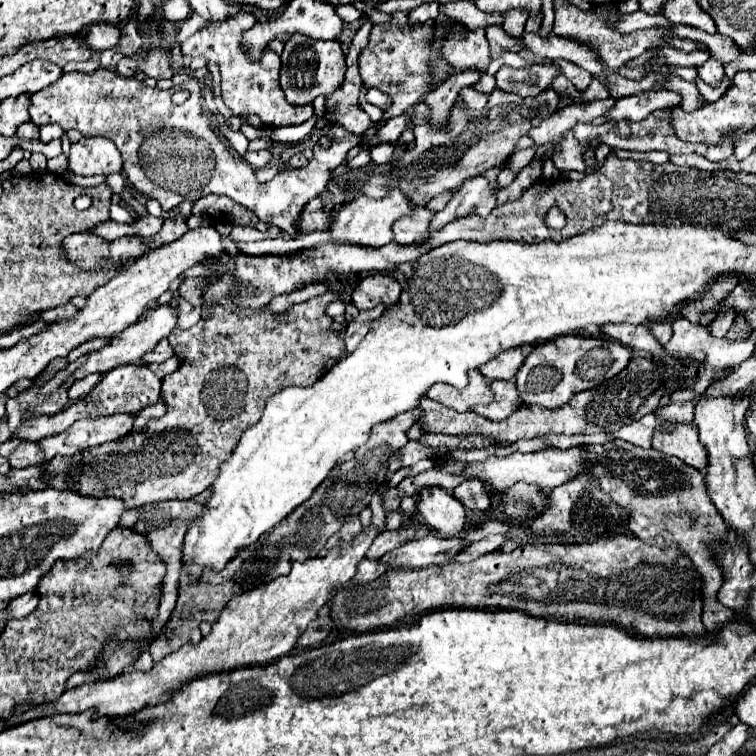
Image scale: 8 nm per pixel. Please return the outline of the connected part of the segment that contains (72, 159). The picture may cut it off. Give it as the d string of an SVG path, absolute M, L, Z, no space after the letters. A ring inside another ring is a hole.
M82 138L70 148L68 170L80 176L108 176L122 170L122 158L108 138Z

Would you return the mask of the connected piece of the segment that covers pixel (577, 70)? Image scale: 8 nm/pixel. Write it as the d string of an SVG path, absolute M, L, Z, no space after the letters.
M552 60L552 62L556 62L556 64L560 66L562 74L564 74L578 90L586 90L588 84L590 84L592 78L594 78L588 70L580 68L580 66L574 64L574 62L568 62L568 60Z

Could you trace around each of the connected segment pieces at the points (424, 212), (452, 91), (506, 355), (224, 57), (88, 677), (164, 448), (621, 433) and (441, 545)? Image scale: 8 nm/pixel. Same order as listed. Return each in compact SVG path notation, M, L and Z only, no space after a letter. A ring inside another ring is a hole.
M420 206L420 208L414 210L412 216L404 216L400 220L396 220L396 224L394 224L394 240L400 242L400 244L408 244L408 242L412 244L418 238L426 236L434 214L436 212L428 210L426 206Z
M466 68L466 70L456 70L450 74L440 86L436 86L432 92L424 94L422 100L432 106L432 126L444 124L444 120L450 116L450 108L458 96L458 92L464 86L476 84L480 80L480 70L478 68Z
M512 348L512 352L502 352L502 356L496 356L496 360L490 360L484 364L484 368L478 368L488 380L514 380L518 368L524 364L524 352L520 348Z
M242 10L240 16L234 16L232 20L224 20L224 24L212 24L212 28L204 28L190 36L181 45L184 55L196 57L204 56L207 60L214 60L222 74L222 100L232 110L234 116L260 116L262 122L270 126L294 126L306 122L314 114L314 106L294 106L284 98L284 92L280 88L280 60L278 54L270 48L266 48L260 56L260 60L252 60L248 56L248 50L242 44L242 36L246 30L250 30L256 24L256 16Z
M75 672L71 677L70 681L67 681L66 686L67 688L74 688L76 686L82 685L84 683L92 682L93 680L96 680L98 677L90 674L90 673L84 673L84 672Z
M232 272L222 274L220 280L214 282L214 284L210 284L210 286L204 290L204 294L202 294L202 310L210 310L210 312L212 312L210 318L202 318L202 320L200 320L196 326L192 326L190 330L180 330L180 328L176 328L176 330L168 336L168 342L170 342L170 346L174 348L174 354L176 354L176 358L180 360L180 366L178 366L176 372L172 372L172 374L168 374L168 376L162 378L162 392L160 392L160 398L162 398L162 402L166 404L166 414L164 414L162 418L158 418L158 420L150 420L142 434L132 434L130 438L124 438L124 440L118 440L118 442L106 442L106 444L100 444L100 446L96 446L96 448L86 448L86 450L82 452L84 462L82 462L82 476L80 476L80 482L78 482L78 484L68 484L70 490L78 490L78 492L82 492L82 494L86 494L86 496L124 496L128 508L136 508L136 506L144 506L144 504L156 504L156 502L174 500L174 498L178 498L178 500L190 500L190 498L194 498L194 496L198 496L200 492L204 492L204 490L216 480L218 470L220 470L220 464L226 462L226 460L232 456L232 452L236 450L238 440L240 440L240 436L244 434L244 430L248 430L250 426L254 426L254 424L260 420L262 410L264 410L264 404L266 404L266 400L268 400L270 396L274 396L276 392L280 392L280 390L284 390L284 388L288 388L288 386L292 386L292 384L298 384L298 386L302 386L302 388L304 388L304 386L312 386L320 376L324 376L324 372L328 372L328 370L332 368L332 364L336 364L336 360L338 360L340 354L344 352L344 342L342 342L340 336L330 328L330 326L332 326L332 318L326 314L326 308L328 308L330 302L338 300L338 294L326 292L326 294L316 296L316 298L312 298L312 300L306 300L306 302L302 302L302 304L294 304L294 306L290 306L288 310L284 310L284 312L280 312L280 314L270 312L268 306L264 306L264 308L260 308L260 310L248 310L248 312L238 312L238 310L222 308L222 302L220 302L220 300L222 300L222 298L232 298L232 296L238 292L238 288L240 288L240 286L238 286L236 276L234 276Z
M648 414L644 416L642 420L638 422L632 422L632 424L626 424L622 426L620 430L612 432L612 438L614 440L624 440L624 442L630 442L634 446L640 446L640 448L650 448L650 438L652 438L652 432L656 428L664 428L664 430L670 430L672 428L672 422L660 422L654 414Z
M428 534L420 540L406 542L404 546L392 550L388 556L382 558L382 562L388 562L388 568L426 568L434 564L448 564L462 550L462 538L440 538Z

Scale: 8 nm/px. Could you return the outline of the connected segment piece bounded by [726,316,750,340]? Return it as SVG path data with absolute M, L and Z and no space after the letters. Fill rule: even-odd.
M738 316L738 320L732 324L732 328L730 328L730 332L726 334L726 338L728 338L728 340L742 340L748 332L750 332L750 330L748 330L748 324L744 322L744 318Z

